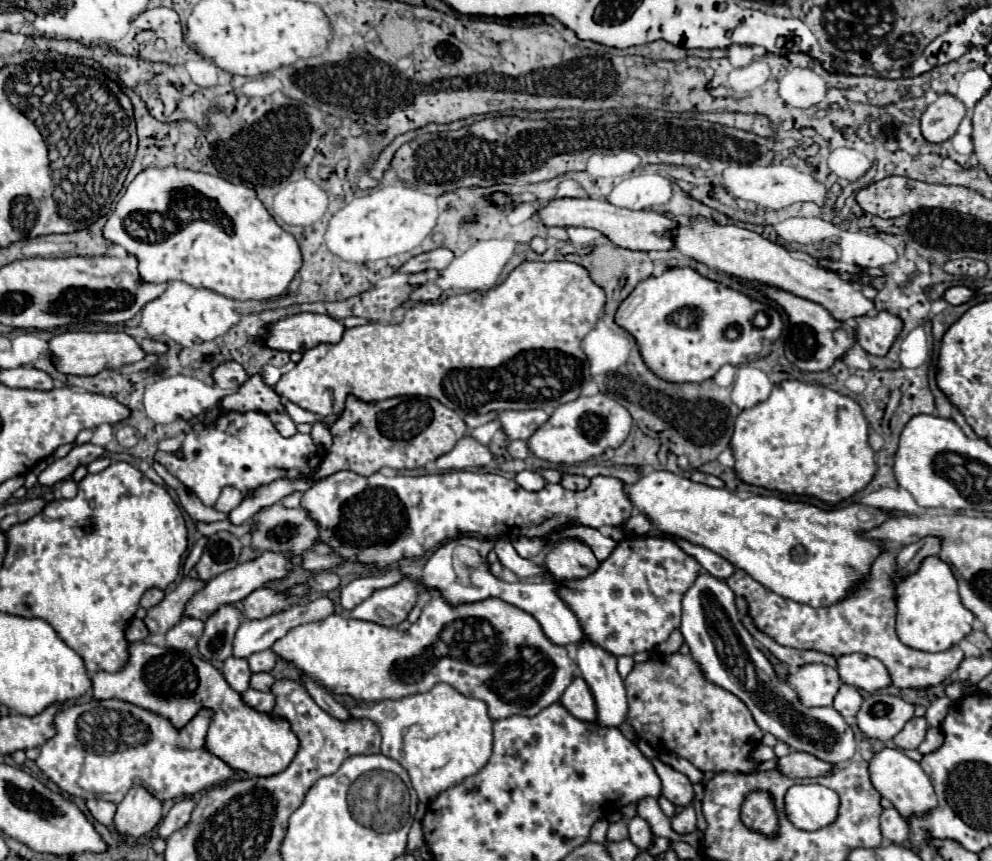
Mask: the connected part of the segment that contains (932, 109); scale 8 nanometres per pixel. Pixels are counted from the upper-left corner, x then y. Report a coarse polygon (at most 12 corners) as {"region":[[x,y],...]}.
{"region":[[940,94],[922,114],[922,136],[936,144],[958,130],[966,108]]}

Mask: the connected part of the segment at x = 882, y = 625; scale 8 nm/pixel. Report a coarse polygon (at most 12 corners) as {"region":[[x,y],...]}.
{"region":[[896,552],[826,608],[744,570],[728,582],[782,646],[878,658],[898,688],[950,678],[958,646],[922,652],[894,632]]}

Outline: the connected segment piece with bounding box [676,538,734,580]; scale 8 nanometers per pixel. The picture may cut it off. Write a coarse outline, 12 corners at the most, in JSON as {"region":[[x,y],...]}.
{"region":[[676,538],[686,554],[708,574],[726,580],[734,572],[728,560],[704,546]]}

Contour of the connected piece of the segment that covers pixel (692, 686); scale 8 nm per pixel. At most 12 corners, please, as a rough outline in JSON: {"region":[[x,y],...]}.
{"region":[[690,654],[634,664],[628,722],[702,772],[750,772],[762,730]]}

